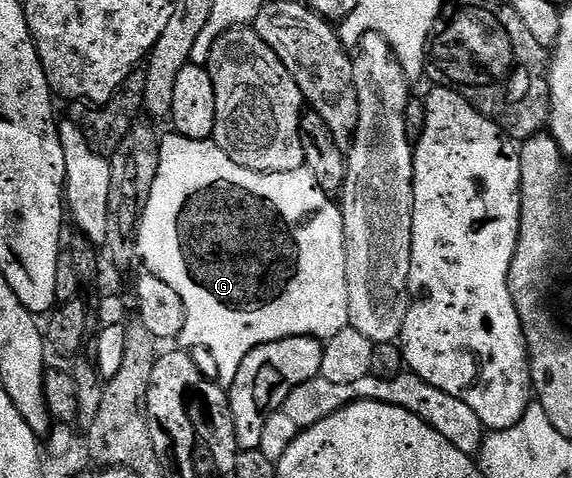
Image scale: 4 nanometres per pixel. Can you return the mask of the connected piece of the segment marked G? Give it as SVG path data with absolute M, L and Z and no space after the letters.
M170 133L171 135L162 136L159 145L159 164L157 165L157 177L153 181L153 193L149 193L149 201L145 205L143 210L143 216L139 222L139 233L137 236L137 255L143 263L148 272L156 275L161 281L165 281L181 297L181 301L184 302L184 313L186 319L184 321L183 332L179 335L178 342L182 344L184 348L192 349L191 347L204 347L205 350L211 351L211 359L215 362L215 367L219 370L217 379L224 388L230 389L233 385L233 377L237 377L237 369L241 369L241 361L245 361L247 354L253 349L257 349L261 345L265 345L269 341L281 341L285 337L293 337L294 335L311 335L314 339L320 341L326 341L337 333L341 333L349 326L351 318L349 317L349 285L347 284L347 278L345 277L345 269L347 268L347 262L345 261L345 229L343 228L343 213L340 204L336 202L332 196L327 195L322 189L321 185L317 185L317 177L311 168L304 165L293 169L289 173L261 173L260 171L254 171L253 169L245 169L241 165L237 165L237 161L233 161L227 156L224 151L221 150L213 141L206 139L190 139L184 135L178 133Z

